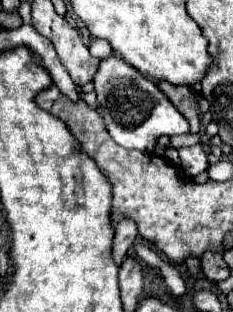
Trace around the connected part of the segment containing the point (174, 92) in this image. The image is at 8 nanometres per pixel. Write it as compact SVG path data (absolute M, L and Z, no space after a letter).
M159 84L159 88L163 88L163 94L187 118L187 122L191 126L191 134L197 134L201 128L201 122L199 122L199 112L197 112L197 104L195 104L195 94L189 88L173 86L173 84Z

